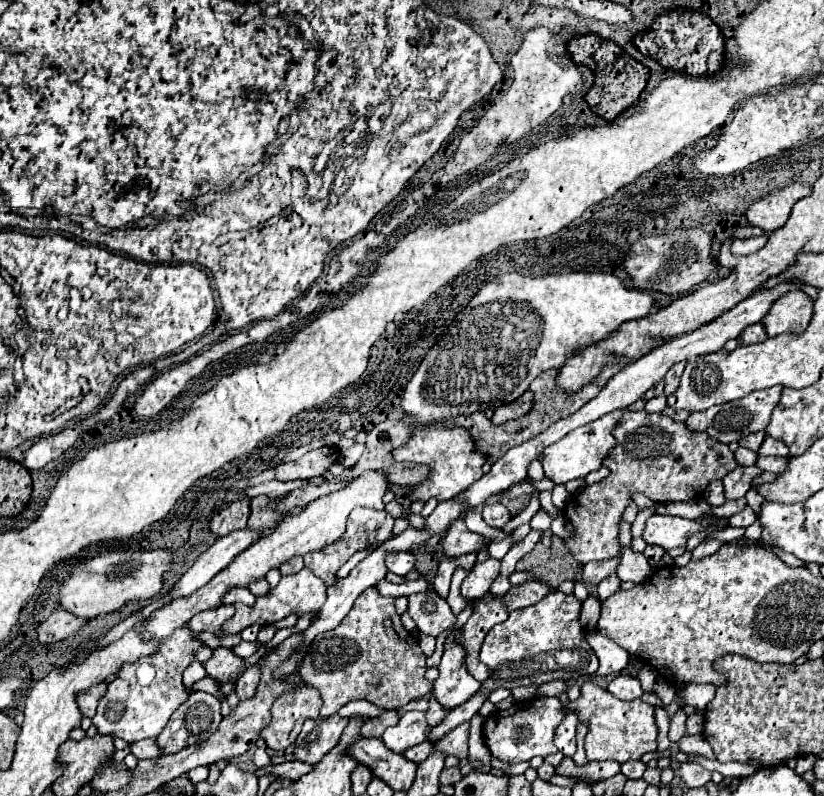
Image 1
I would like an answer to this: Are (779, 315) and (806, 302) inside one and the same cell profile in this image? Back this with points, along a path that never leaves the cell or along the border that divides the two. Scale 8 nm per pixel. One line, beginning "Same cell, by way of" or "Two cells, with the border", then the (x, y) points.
Same cell, by way of (794, 306)

